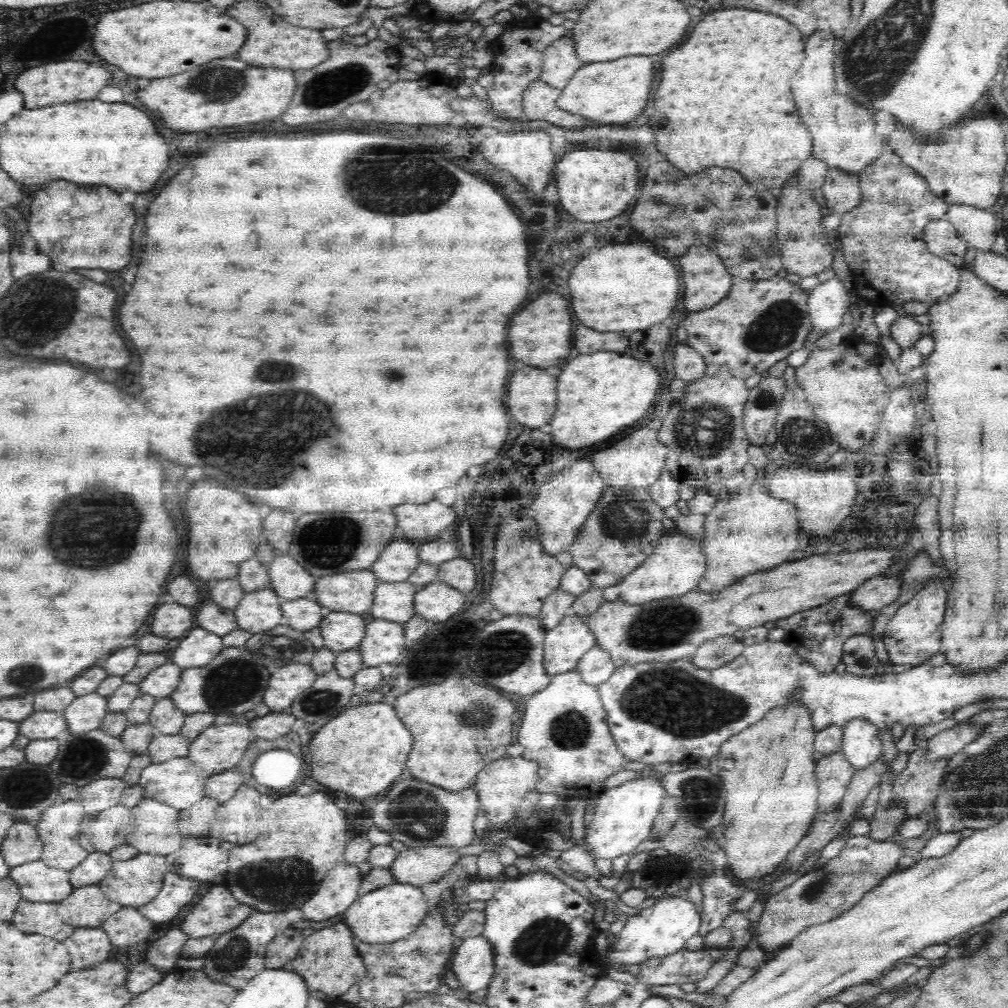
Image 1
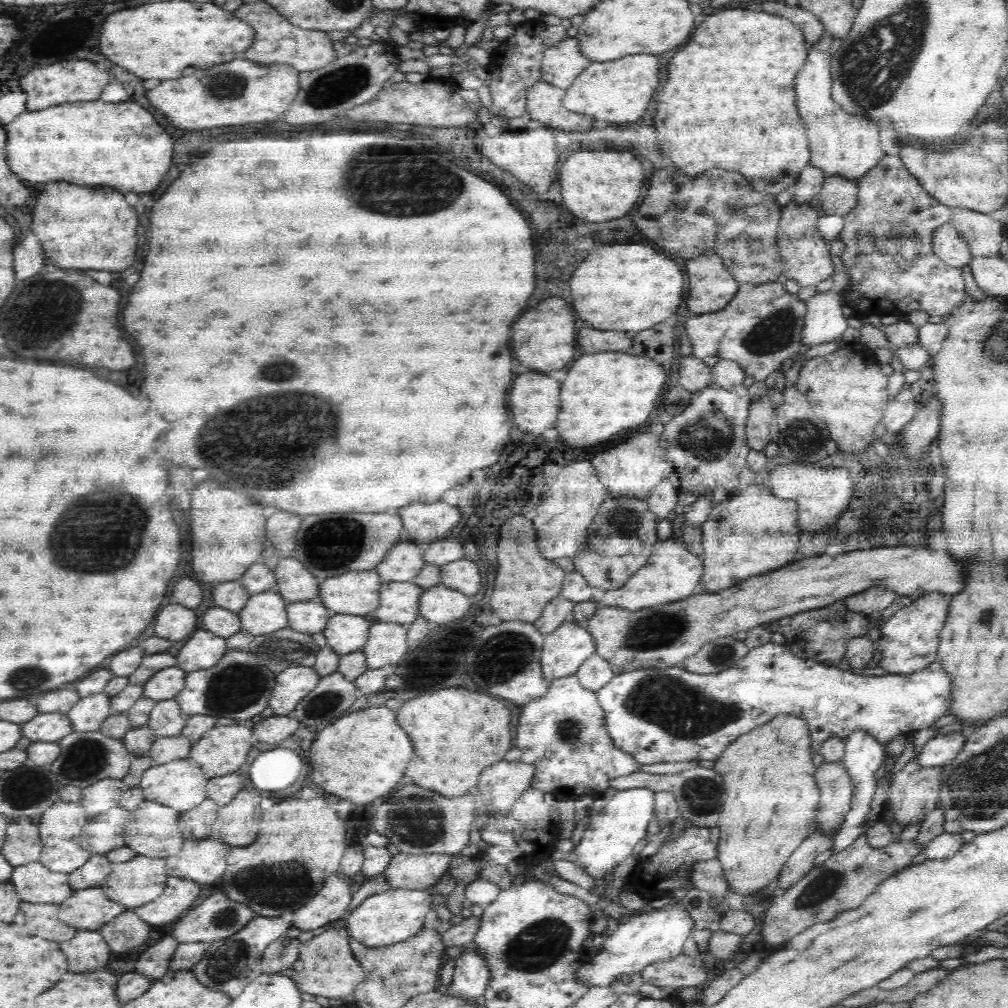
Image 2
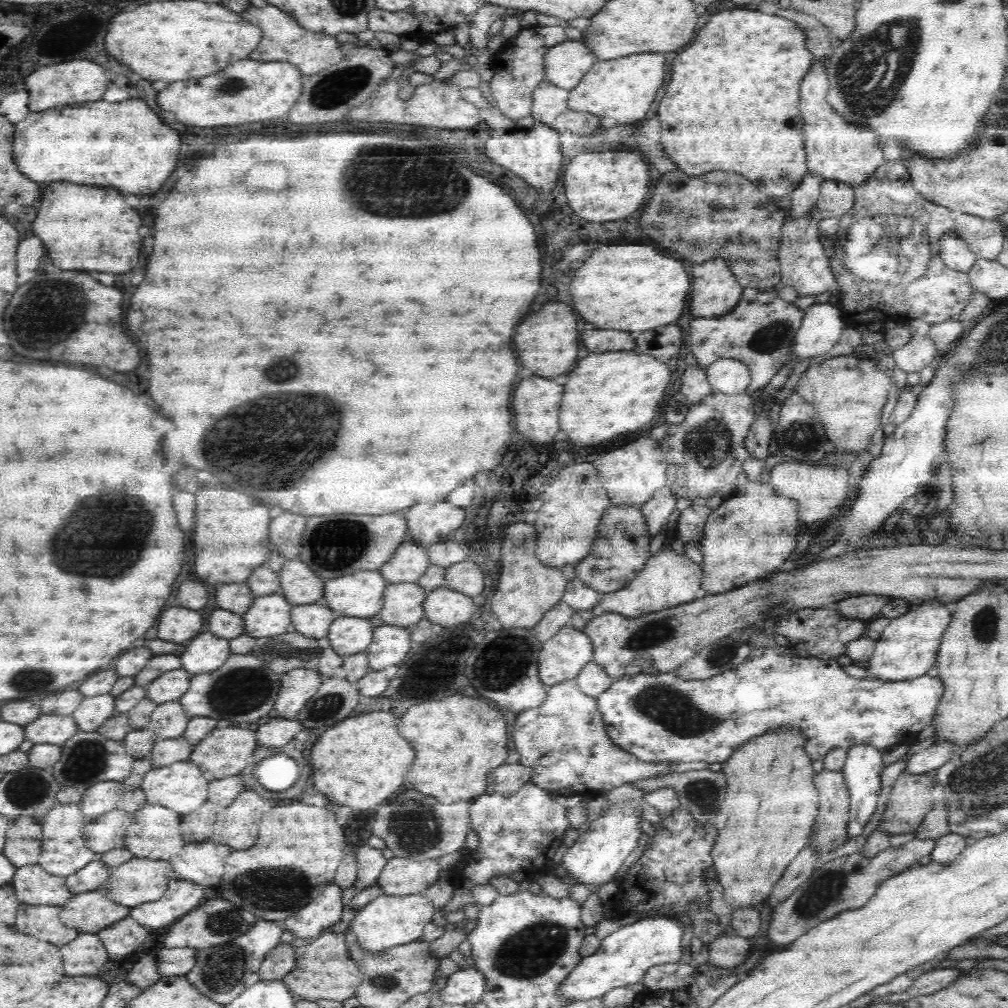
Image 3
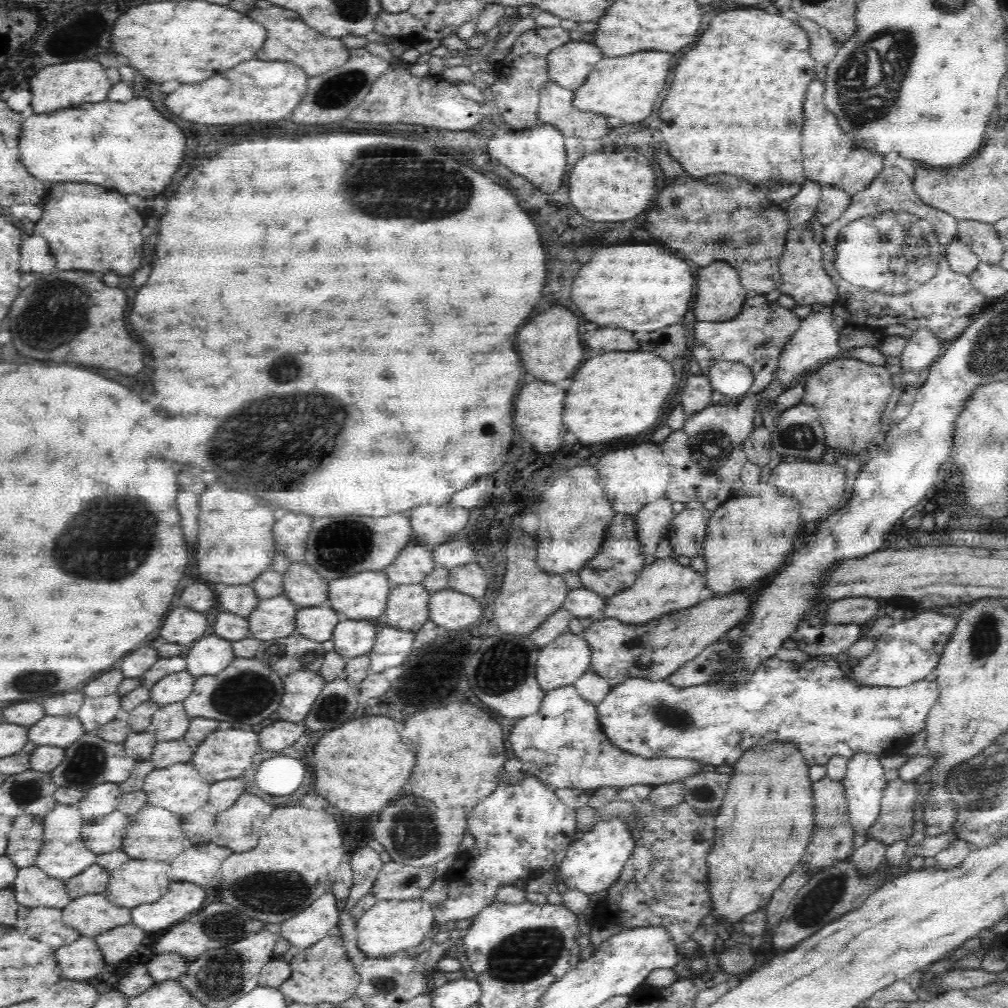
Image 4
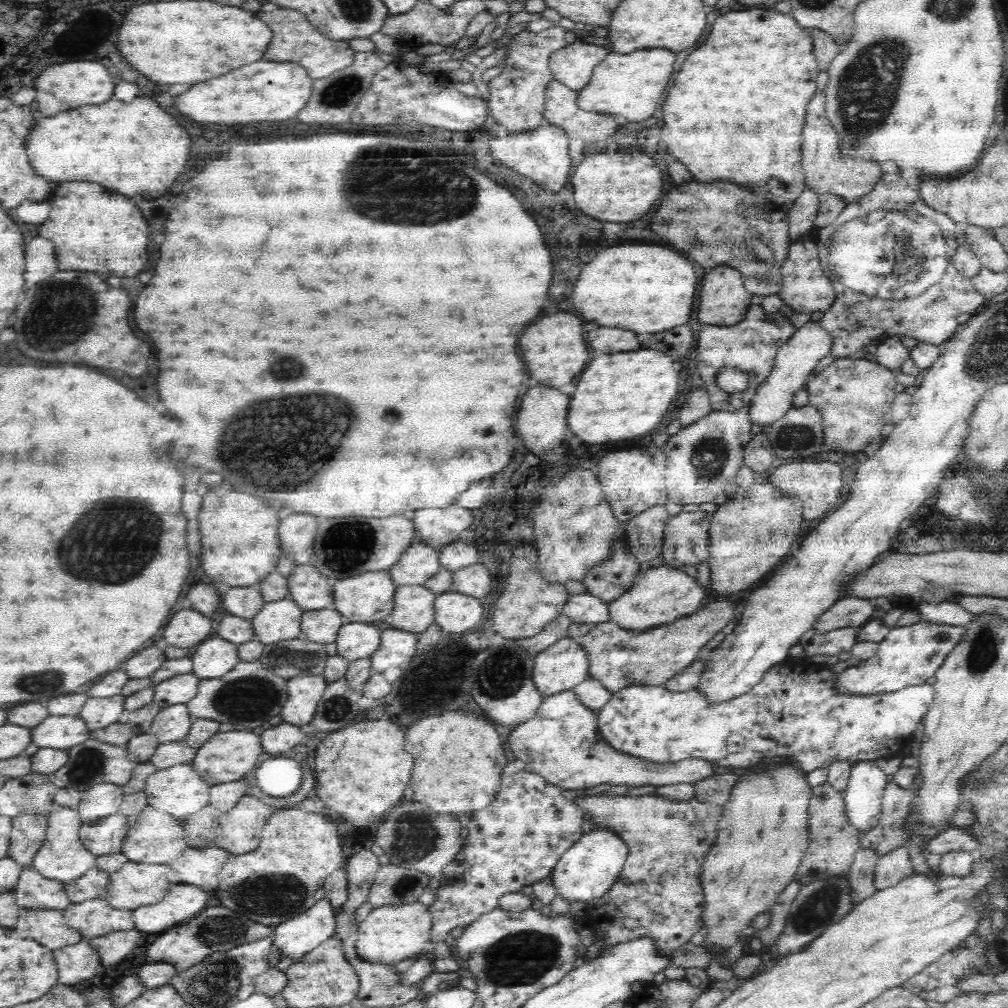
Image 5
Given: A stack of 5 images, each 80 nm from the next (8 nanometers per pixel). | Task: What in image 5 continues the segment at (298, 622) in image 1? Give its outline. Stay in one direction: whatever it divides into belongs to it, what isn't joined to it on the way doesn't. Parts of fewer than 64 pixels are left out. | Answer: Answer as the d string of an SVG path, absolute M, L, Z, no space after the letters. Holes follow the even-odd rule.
M333 606L320 609L303 609L300 614L301 636L312 642L334 642L338 628L342 626L340 613Z

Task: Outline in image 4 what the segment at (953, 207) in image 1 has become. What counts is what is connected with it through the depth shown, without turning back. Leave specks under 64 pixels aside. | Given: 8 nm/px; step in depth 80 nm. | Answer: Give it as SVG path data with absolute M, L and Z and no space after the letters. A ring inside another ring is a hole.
M960 218L955 236L968 244L980 261L990 264L999 264L1001 261L1004 244L994 223L974 218Z

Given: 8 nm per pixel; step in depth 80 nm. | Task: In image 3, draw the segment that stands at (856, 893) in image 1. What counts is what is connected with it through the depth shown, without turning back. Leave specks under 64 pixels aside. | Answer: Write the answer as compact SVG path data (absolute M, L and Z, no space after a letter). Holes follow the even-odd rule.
M916 838L898 847L890 846L874 857L868 857L863 846L854 854L840 856L822 864L806 883L800 884L788 898L772 908L768 938L776 946L785 947L812 926L835 918L842 912L865 906L882 882L917 865L921 856L929 855L934 846L935 842L932 840Z

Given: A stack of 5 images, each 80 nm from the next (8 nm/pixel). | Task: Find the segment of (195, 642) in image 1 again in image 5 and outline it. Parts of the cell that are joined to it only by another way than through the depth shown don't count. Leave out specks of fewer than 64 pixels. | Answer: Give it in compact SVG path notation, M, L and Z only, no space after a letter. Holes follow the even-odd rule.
M208 637L196 644L192 661L192 674L199 679L216 678L232 670L238 662L237 644L222 637Z

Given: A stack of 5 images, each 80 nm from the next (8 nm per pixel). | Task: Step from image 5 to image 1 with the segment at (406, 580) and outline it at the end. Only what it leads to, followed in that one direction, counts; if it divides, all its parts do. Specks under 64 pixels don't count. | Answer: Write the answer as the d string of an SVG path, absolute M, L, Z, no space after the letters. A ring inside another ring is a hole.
M398 535L380 550L380 554L370 565L378 582L402 582L414 572L419 561L416 543Z

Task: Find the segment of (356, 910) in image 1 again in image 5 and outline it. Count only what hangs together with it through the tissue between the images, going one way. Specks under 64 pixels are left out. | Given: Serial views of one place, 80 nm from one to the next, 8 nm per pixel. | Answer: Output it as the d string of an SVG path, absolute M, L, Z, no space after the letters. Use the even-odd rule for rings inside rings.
M418 901L400 905L389 903L373 908L368 917L359 922L356 950L370 962L399 962L416 954L423 955L431 945L433 918L430 906Z

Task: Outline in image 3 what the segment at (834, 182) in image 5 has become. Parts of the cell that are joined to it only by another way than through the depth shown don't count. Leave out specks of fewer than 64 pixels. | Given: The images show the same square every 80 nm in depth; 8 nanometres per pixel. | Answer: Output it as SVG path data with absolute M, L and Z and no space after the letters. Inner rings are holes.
M814 56L814 62L810 66L810 70L806 72L804 80L800 82L800 112L804 118L804 138L805 150L807 152L807 170L817 172L828 180L840 180L852 185L860 185L868 176L879 168L884 162L884 154L882 153L882 141L875 128L867 124L854 124L848 121L840 114L827 99L830 90L830 81L825 64L822 64L824 56Z

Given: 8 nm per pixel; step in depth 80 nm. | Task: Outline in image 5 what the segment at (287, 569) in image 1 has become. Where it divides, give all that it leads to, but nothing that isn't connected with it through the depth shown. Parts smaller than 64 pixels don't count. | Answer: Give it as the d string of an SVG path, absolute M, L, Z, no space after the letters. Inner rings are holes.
M310 563L295 565L286 576L288 596L302 609L331 606L331 580Z

